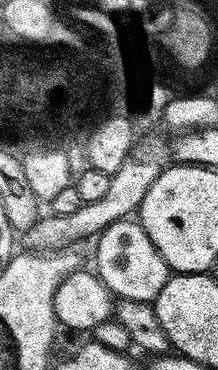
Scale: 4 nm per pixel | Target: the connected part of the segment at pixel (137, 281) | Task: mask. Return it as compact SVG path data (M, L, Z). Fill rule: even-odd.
M123 219L110 223L110 227L106 227L95 238L94 244L96 244L94 272L108 288L109 293L121 301L155 302L162 287L166 287L170 270L166 259L162 259L158 247L150 243L150 235L146 235L139 220Z

